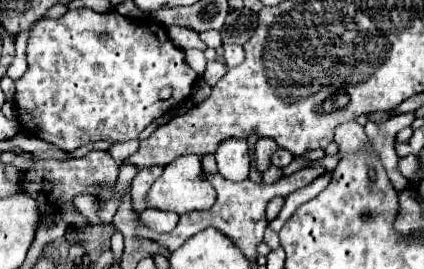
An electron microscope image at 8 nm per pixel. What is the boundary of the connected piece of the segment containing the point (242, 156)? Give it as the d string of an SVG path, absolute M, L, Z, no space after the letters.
M235 138L229 142L223 142L217 148L215 154L217 166L219 166L219 174L225 176L231 182L243 182L249 178L249 152L247 152L247 140Z

